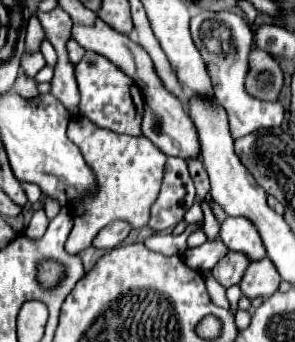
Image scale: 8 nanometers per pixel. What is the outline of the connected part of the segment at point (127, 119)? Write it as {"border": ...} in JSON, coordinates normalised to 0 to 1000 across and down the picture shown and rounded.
{"border":[[[292,152],[278,181],[258,193],[258,240],[271,263],[271,333],[278,339],[312,351],[325,368],[380,380],[393,392],[481,398],[481,380],[475,380],[481,333],[488,333],[481,269],[468,287],[468,251],[393,187],[373,187],[373,175],[359,175],[339,158]]]}

